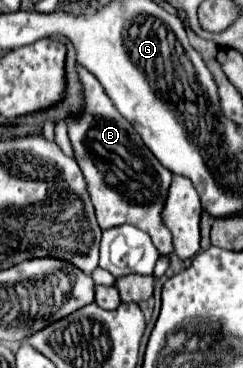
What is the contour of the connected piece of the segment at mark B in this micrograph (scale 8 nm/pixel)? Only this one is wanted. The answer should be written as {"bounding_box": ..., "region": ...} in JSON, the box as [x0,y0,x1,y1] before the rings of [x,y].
{"bounding_box":[67,66,173,254],"region":[[[81,66],[79,78],[85,92],[85,110],[81,118],[71,118],[67,126],[77,164],[87,180],[99,226],[107,230],[121,224],[133,224],[151,236],[161,254],[173,254],[173,236],[169,228],[163,226],[161,218],[173,174],[161,168],[161,162],[149,152],[149,148],[145,148],[145,144],[141,144],[133,126],[117,112],[117,108],[113,108],[113,102],[105,96],[101,84],[97,84],[97,80],[93,80],[93,76]]]}

